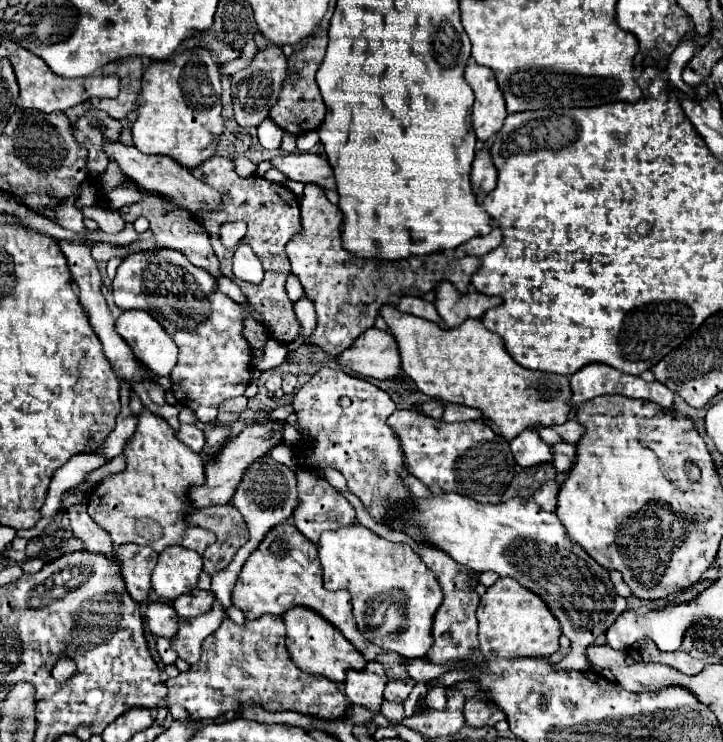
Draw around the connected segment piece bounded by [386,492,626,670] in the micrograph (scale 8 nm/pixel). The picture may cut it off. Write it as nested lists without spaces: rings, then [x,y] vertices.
[[[452,492],[440,496],[428,496],[428,498],[412,496],[410,508],[406,508],[404,512],[394,512],[390,506],[390,510],[386,512],[386,524],[392,530],[408,534],[416,544],[430,544],[440,548],[452,560],[456,560],[466,568],[472,568],[474,572],[492,570],[500,578],[504,576],[514,578],[524,588],[538,594],[548,604],[552,614],[560,620],[564,636],[568,636],[572,642],[570,654],[566,654],[566,658],[562,658],[556,664],[556,670],[586,670],[584,666],[588,664],[584,654],[586,648],[594,644],[596,638],[604,634],[614,624],[614,620],[626,610],[626,600],[618,596],[612,588],[610,590],[598,588],[598,562],[592,556],[588,556],[582,546],[572,542],[558,516],[554,512],[544,512],[540,506],[536,506],[534,498],[528,500],[510,498],[508,502],[500,502],[500,504],[482,504],[468,496],[460,496]]]

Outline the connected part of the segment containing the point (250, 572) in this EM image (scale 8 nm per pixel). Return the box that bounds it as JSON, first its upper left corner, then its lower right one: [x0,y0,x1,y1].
[232,524,410,680]

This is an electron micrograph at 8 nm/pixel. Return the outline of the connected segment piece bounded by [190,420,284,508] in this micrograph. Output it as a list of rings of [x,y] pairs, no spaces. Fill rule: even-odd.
[[[268,420],[264,424],[248,424],[238,436],[230,438],[214,460],[206,460],[206,484],[196,486],[196,488],[190,490],[190,500],[192,500],[194,508],[208,508],[208,506],[214,506],[214,504],[228,504],[232,500],[244,472],[248,470],[248,464],[260,460],[262,456],[268,456],[272,448],[276,448],[278,444],[284,442],[282,430],[284,430],[284,422]]]

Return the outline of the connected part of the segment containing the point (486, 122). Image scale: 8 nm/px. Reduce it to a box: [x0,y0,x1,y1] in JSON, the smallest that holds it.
[464,62,508,142]

